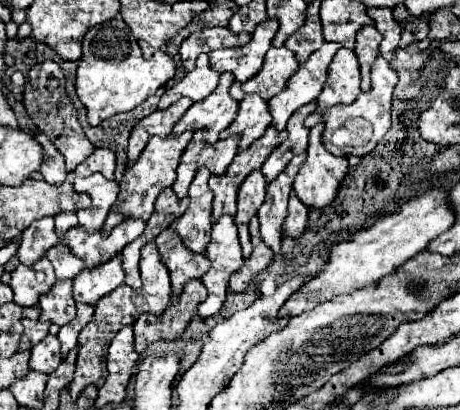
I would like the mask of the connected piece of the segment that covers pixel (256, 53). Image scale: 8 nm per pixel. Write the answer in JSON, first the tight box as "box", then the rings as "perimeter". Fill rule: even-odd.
{"box":[209,18,279,82],"perimeter":[[[267,18],[255,28],[255,32],[251,34],[251,42],[247,42],[245,46],[209,52],[211,66],[219,72],[233,72],[235,80],[239,82],[249,80],[261,70],[263,58],[271,48],[273,36],[277,34],[277,26],[279,26],[277,18]]]}

